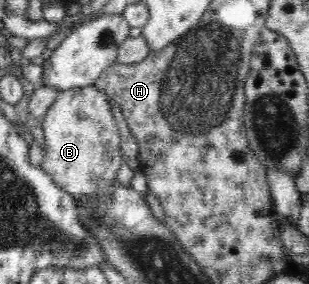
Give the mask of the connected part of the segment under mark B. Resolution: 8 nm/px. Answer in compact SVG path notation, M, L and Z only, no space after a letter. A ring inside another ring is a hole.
M94 85L73 88L59 93L41 120L46 151L40 168L59 188L72 194L75 202L85 202L91 196L96 196L101 202L107 200L107 197L101 199L101 196L113 190L117 172L124 162L119 128L107 98Z

